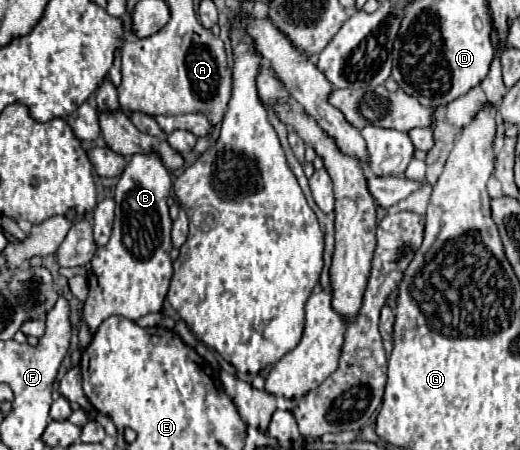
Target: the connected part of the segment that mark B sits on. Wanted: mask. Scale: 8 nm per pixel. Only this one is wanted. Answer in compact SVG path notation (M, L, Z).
M155 153L133 155L115 187L115 223L113 235L105 247L99 247L91 259L89 295L83 307L85 323L97 331L105 317L121 315L139 319L149 313L161 313L163 301L173 277L173 261L169 257L171 227L167 199L171 193L171 177Z

